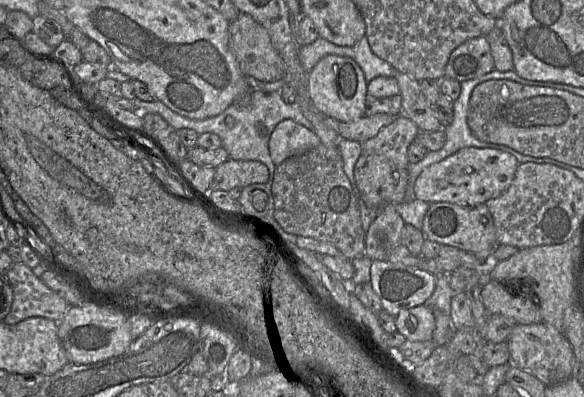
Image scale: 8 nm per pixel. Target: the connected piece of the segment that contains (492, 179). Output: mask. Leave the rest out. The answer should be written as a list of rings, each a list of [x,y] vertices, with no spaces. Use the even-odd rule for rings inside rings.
[[[464,147],[424,169],[414,183],[415,199],[462,206],[485,204],[502,194],[514,178],[519,162],[510,153],[491,148]]]

